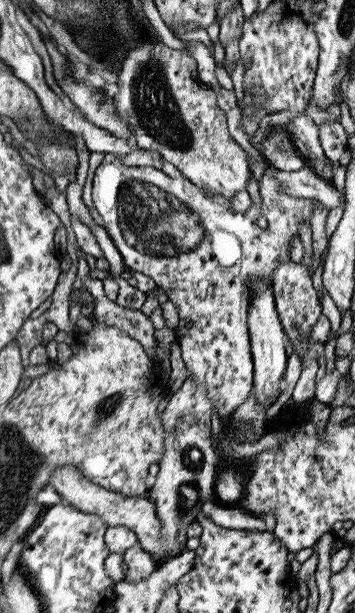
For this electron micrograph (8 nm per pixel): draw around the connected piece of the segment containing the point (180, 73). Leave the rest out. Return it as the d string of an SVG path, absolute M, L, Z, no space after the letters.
M147 39L141 47L129 51L117 71L119 91L115 93L115 107L121 119L127 119L137 147L141 151L157 151L167 163L175 165L191 183L199 189L219 195L231 201L241 191L247 193L247 185L253 179L245 151L229 137L227 123L221 109L215 105L215 93L211 87L199 81L195 59L187 55L185 49L169 49L155 39Z

